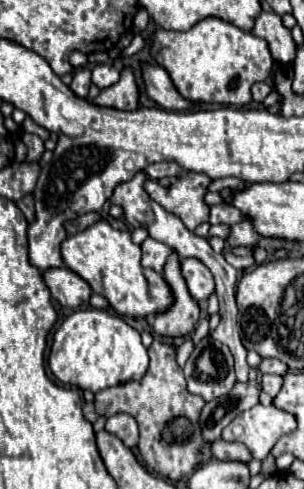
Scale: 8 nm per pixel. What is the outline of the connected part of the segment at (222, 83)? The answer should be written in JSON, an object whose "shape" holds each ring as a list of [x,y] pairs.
{"shape":[[[205,18],[187,32],[157,28],[149,48],[153,60],[169,72],[177,92],[191,102],[245,106],[251,102],[251,86],[265,80],[273,68],[265,40],[219,18]]]}

